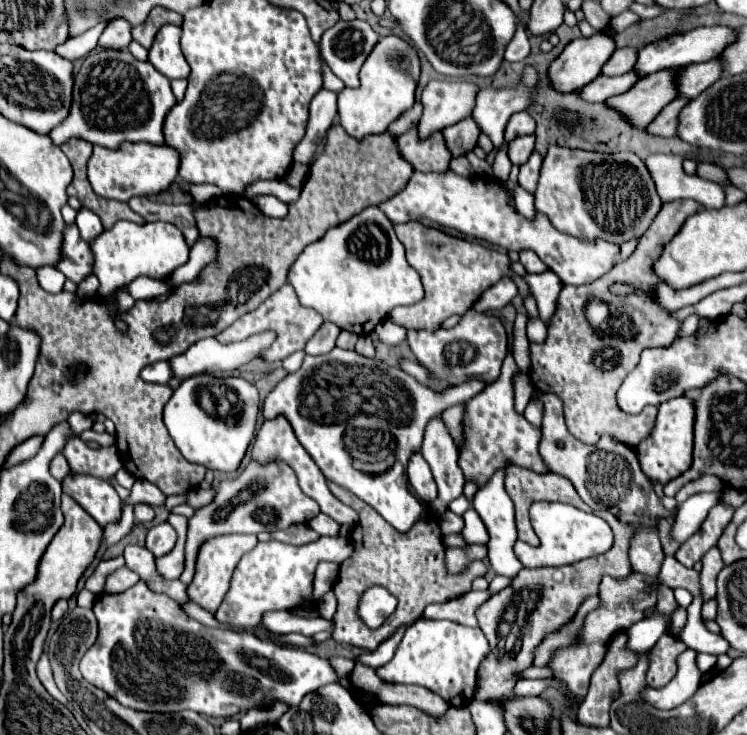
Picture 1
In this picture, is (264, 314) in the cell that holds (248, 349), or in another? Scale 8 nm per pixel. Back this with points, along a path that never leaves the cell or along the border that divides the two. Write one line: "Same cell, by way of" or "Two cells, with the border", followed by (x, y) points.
Two cells, with the border (216, 337), (218, 342), (233, 344), (255, 335), (266, 333), (267, 331), (274, 333), (275, 340), (272, 342), (272, 345), (258, 354)

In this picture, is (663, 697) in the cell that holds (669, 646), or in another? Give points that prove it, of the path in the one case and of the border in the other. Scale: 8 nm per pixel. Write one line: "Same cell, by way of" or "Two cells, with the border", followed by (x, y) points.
Two cells, with the border (649, 687), (658, 689), (664, 688), (666, 684), (669, 684), (676, 677), (677, 674), (677, 659), (680, 657), (680, 654), (683, 654), (688, 648)

